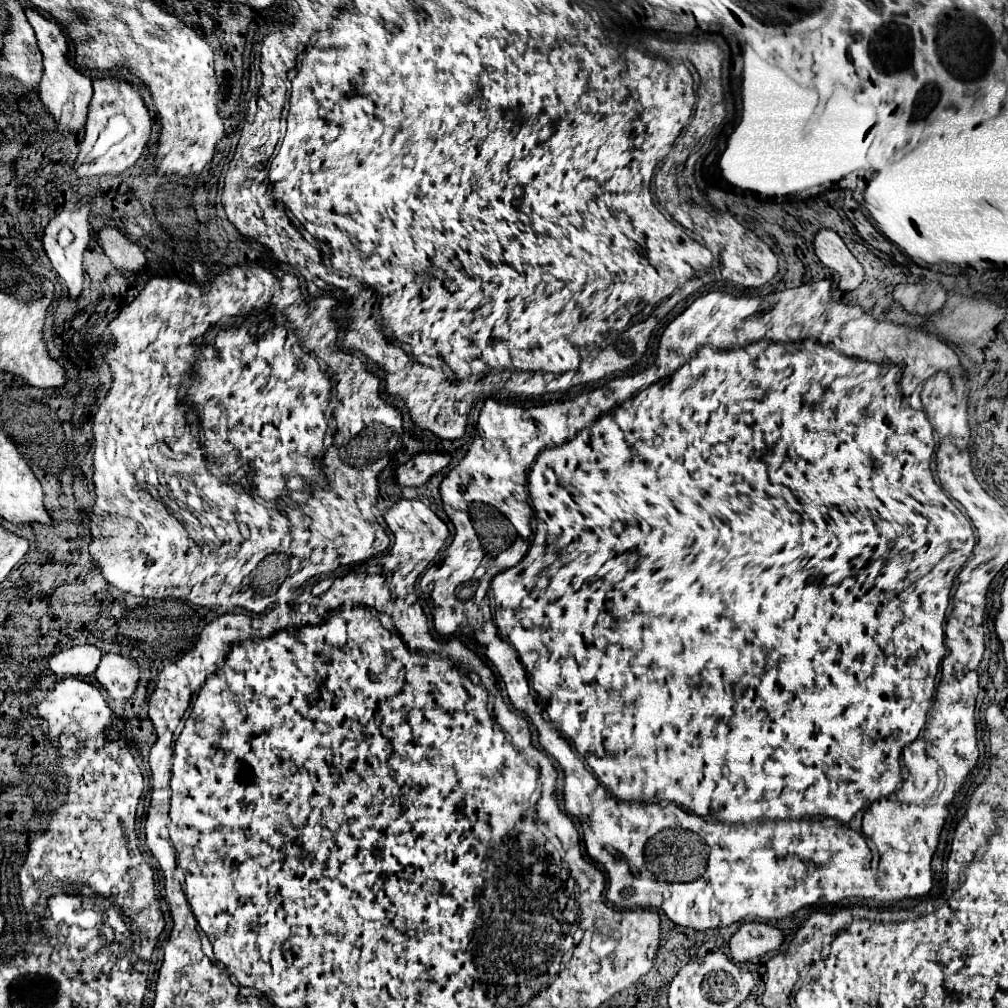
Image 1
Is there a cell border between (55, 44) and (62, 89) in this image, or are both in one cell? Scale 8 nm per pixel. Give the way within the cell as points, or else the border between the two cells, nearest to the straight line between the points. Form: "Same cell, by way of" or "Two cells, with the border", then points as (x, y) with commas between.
Same cell, by way of (55, 67)

